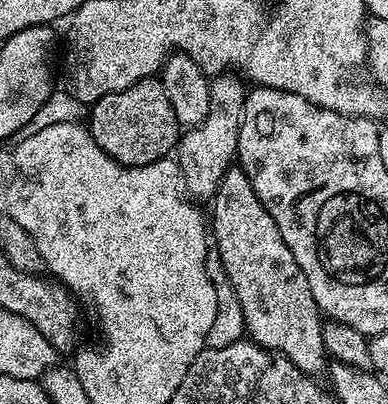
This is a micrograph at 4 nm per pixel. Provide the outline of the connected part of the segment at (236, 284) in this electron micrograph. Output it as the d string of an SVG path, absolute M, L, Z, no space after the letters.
M239 166L226 170L210 205L210 236L230 278L230 286L238 294L238 302L242 302L245 333L252 343L290 358L307 376L323 373L326 368L324 325L321 310L310 294L310 282L306 282L302 266L294 262L294 254L282 242L274 218L270 218L258 194L254 194L250 178L246 178Z

